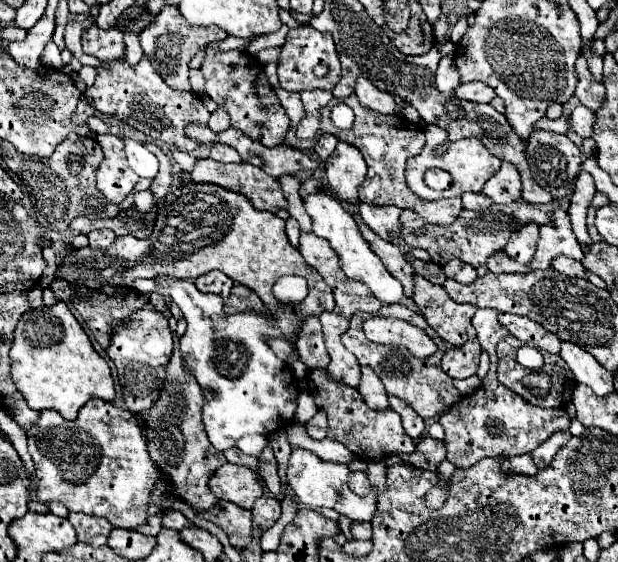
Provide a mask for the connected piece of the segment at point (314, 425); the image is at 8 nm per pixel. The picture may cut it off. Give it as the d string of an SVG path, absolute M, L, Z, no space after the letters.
M319 411L309 423L305 423L305 427L307 427L307 433L313 439L325 439L325 435L327 435L327 417L325 417L325 411Z

